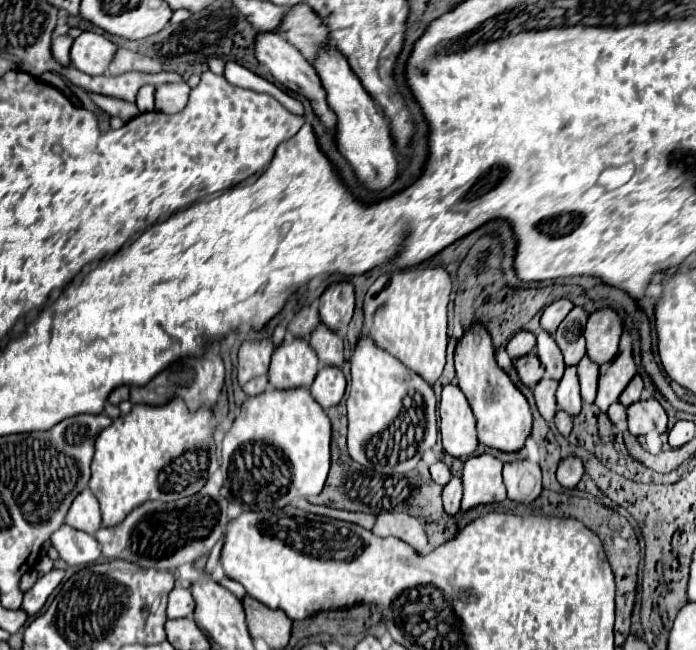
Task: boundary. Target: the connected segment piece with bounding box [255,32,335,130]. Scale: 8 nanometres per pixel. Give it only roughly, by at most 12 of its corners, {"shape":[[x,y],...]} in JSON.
{"shape":[[279,32],[255,36],[255,58],[277,82],[309,98],[329,130],[317,72]]}

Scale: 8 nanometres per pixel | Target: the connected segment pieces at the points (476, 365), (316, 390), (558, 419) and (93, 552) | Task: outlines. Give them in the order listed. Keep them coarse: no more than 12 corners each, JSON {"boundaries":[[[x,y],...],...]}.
{"boundaries":[[[473,326],[455,350],[457,384],[479,442],[507,454],[531,434],[531,410]],[[321,368],[311,394],[323,410],[345,392],[339,368]],[[557,410],[555,426],[561,436],[569,436],[573,418]],[[63,524],[51,546],[69,566],[99,560],[95,536]]]}

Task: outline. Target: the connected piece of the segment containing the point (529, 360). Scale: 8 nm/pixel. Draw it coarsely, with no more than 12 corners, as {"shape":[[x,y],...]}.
{"shape":[[535,354],[515,362],[523,386],[535,386],[543,378],[541,362]]}

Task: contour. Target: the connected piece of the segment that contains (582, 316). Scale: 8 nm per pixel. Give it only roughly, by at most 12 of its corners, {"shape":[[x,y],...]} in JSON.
{"shape":[[573,308],[557,328],[555,342],[565,366],[585,356],[587,314]]}

